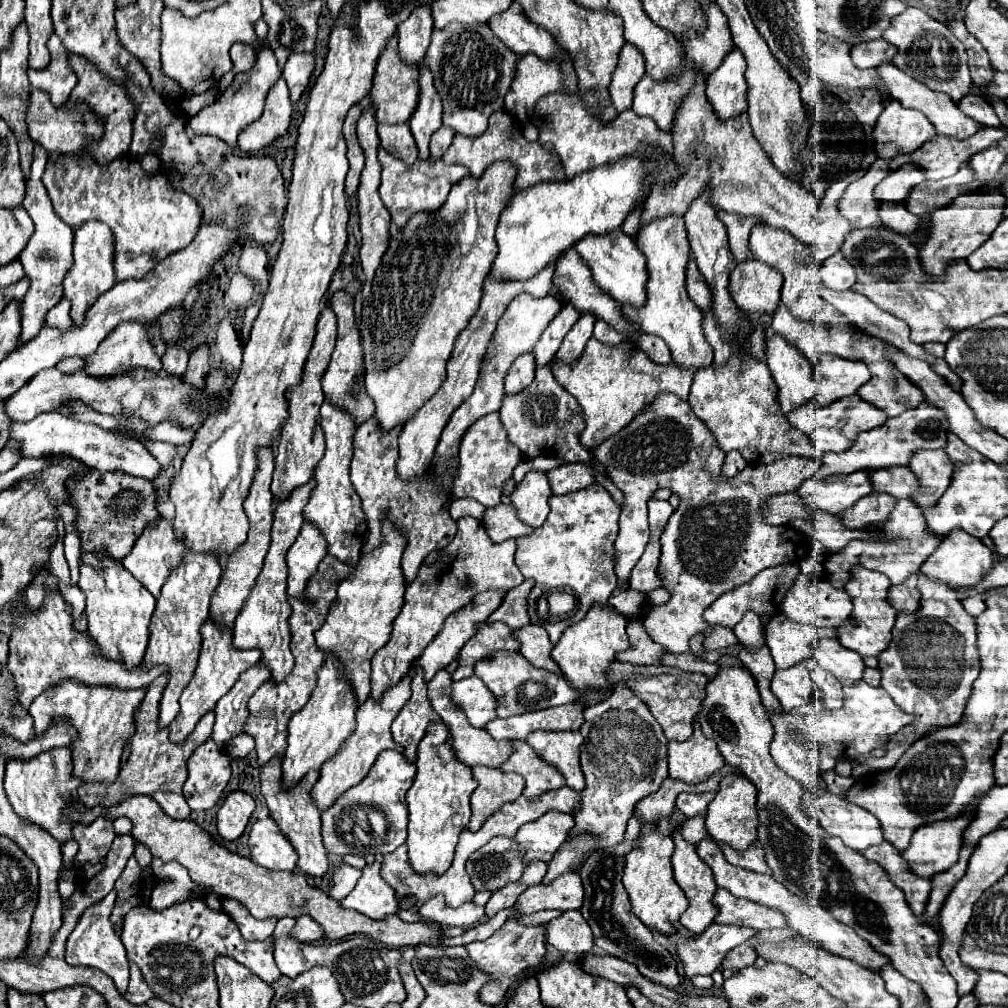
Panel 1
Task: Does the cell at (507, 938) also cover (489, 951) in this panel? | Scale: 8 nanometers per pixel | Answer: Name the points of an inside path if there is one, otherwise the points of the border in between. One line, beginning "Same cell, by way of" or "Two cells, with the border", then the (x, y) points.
Same cell, by way of (498, 946)

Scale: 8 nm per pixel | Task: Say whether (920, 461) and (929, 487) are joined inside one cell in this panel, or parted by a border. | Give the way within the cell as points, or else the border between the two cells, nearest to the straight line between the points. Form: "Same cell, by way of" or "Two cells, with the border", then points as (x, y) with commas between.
Same cell, by way of (926, 474)

